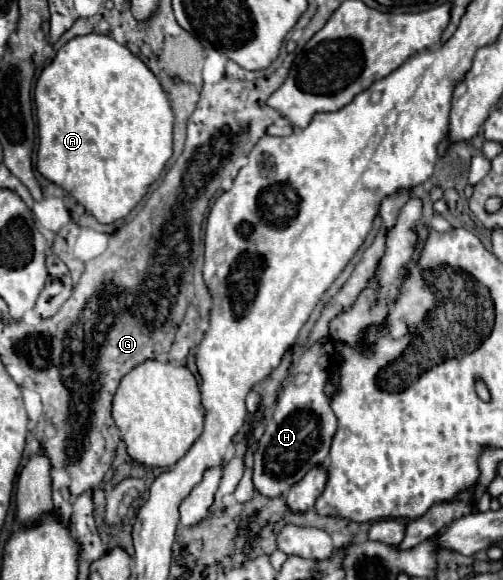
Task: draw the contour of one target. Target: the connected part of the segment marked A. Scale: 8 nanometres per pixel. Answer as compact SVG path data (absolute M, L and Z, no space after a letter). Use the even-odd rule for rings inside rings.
M105 34L77 36L59 48L37 78L35 106L39 126L39 174L69 192L101 224L125 218L141 202L149 184L161 176L171 158L173 110L165 90L137 56Z

